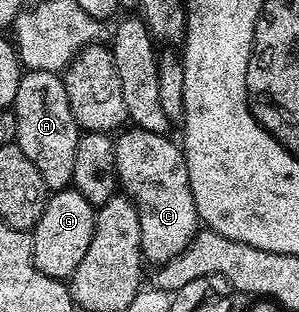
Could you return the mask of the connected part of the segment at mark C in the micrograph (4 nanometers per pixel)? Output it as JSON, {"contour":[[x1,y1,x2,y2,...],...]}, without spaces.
{"contour":[[134,126,120,131,115,141,115,173,119,175,118,187,135,201,135,210,141,224,141,250,143,259,148,265,158,266,177,258,200,231,201,221,197,214,197,206,193,202,193,190,189,182,187,159,183,157,183,149,178,143,170,140,170,135,153,134,149,130,141,130]]}

